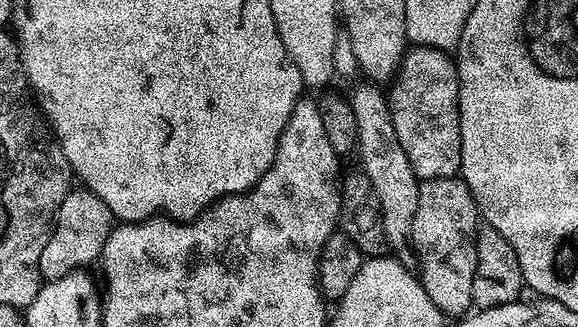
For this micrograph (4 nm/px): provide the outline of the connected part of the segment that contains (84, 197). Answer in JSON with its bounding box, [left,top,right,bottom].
[40,187,113,278]

